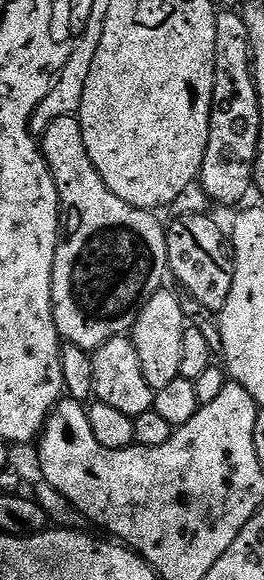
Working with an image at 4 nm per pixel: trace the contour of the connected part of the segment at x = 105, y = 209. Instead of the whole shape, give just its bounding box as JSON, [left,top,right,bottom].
[40,117,168,352]

